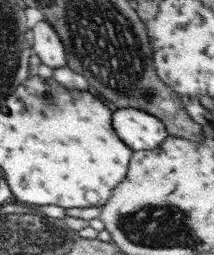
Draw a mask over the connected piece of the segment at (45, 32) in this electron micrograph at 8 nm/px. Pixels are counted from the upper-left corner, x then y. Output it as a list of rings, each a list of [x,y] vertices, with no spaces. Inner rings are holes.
[[[45,18],[33,28],[32,50],[37,54],[43,64],[49,68],[58,69],[67,64],[67,53],[60,36],[51,28]]]

